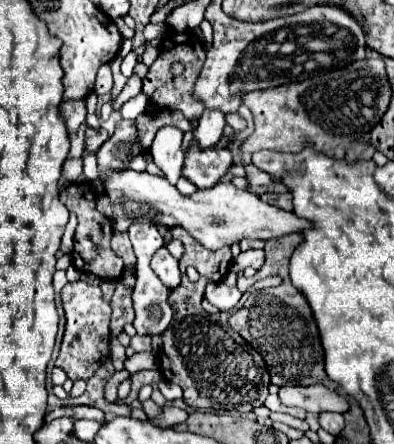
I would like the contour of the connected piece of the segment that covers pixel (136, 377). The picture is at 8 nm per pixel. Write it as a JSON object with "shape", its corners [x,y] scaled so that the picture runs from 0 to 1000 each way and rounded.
{"shape":[[[358,833],[332,842],[332,881],[322,896],[297,901],[297,908],[330,912],[340,901],[350,899],[353,874],[363,865],[383,865],[393,869],[409,856],[409,838],[404,833]]]}

